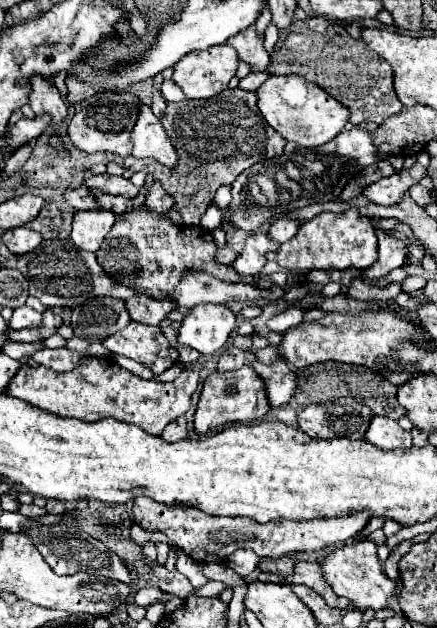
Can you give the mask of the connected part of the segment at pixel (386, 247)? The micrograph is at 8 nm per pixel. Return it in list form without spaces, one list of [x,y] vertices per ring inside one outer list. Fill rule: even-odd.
[[[378,230],[378,260],[370,268],[362,270],[362,280],[368,286],[376,284],[390,270],[404,266],[404,256],[406,256],[406,244]]]

